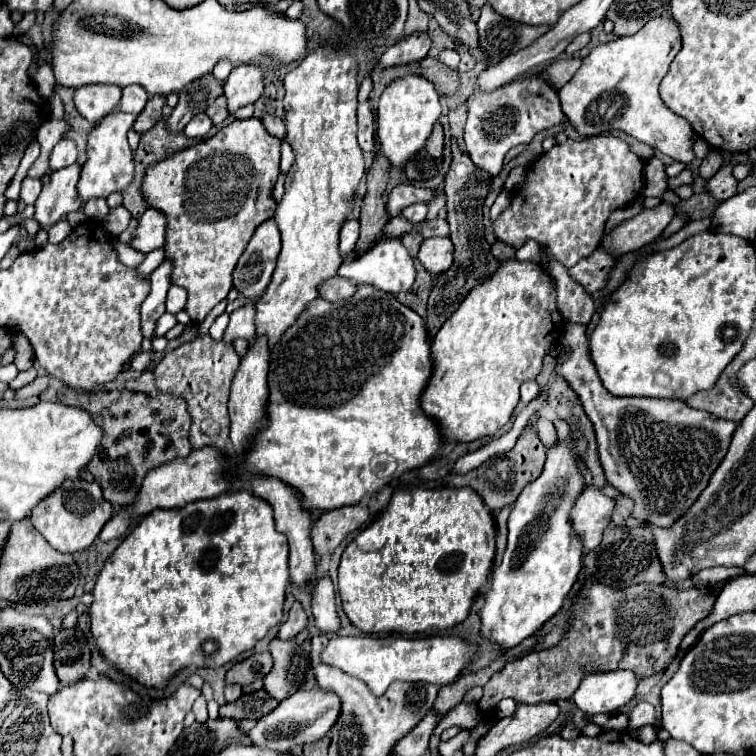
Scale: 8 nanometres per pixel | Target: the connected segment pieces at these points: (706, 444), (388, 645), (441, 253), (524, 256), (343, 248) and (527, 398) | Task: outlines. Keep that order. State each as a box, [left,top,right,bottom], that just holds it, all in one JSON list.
[[555,324,737,528],[321,636,479,696],[417,238,453,274],[517,242,541,264],[339,220,359,254],[521,380,539,402]]

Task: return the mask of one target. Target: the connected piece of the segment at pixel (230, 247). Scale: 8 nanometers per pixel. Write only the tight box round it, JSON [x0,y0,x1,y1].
[141,118,281,324]

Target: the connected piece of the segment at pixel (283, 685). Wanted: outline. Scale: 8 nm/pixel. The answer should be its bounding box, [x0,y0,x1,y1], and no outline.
[265,628,317,698]

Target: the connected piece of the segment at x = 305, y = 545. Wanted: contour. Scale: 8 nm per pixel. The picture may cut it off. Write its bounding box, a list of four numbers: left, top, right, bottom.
[249,476,317,586]

